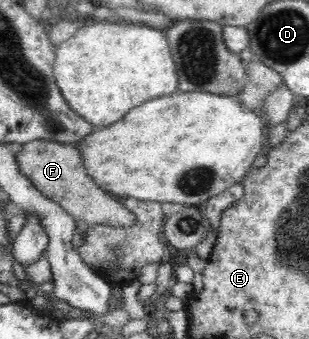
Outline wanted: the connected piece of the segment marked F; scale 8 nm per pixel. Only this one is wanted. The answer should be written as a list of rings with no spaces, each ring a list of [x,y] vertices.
[[[32,141],[23,144],[16,156],[20,171],[43,195],[61,205],[78,224],[105,224],[114,228],[129,228],[137,224],[137,217],[111,194],[103,191],[95,179],[89,177],[77,144],[51,141]]]

